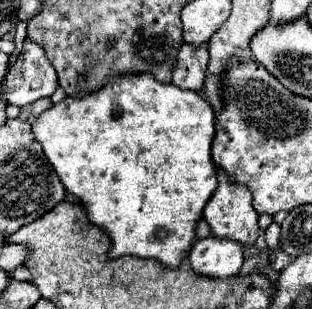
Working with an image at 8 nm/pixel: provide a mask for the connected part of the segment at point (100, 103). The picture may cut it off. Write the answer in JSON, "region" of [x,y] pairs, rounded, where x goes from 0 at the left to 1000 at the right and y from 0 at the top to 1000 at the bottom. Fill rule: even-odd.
{"region":[[[375,239],[356,246],[343,259],[343,272],[317,291],[260,304],[260,311],[208,311],[202,330],[170,337],[170,350],[144,356],[106,401],[106,440],[112,453],[138,472],[138,492],[151,505],[151,518],[170,531],[176,557],[189,563],[202,602],[247,634],[279,686],[285,686],[285,712],[304,731],[324,731],[337,751],[349,751],[362,803],[356,803],[356,828],[381,835],[401,822],[420,828],[446,828],[446,835],[497,835],[529,861],[567,861],[580,848],[580,835],[593,828],[593,816],[612,809],[619,783],[625,783],[625,712],[638,712],[651,699],[651,673],[663,660],[663,647],[683,634],[683,621],[696,615],[696,563],[689,563],[689,531],[676,518],[676,460],[689,440],[689,369],[676,337],[663,337],[663,324],[619,291],[593,291],[574,285],[561,272],[516,272],[510,259],[497,259],[490,246],[471,239]]]}

